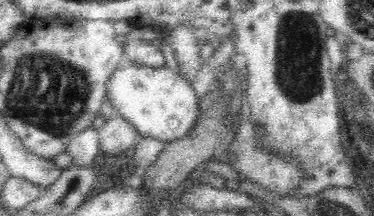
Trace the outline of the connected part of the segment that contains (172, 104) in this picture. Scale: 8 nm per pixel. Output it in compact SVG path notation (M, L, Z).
M125 61L112 75L107 93L114 111L128 118L138 128L141 137L150 137L165 145L181 141L194 133L194 129L206 117L192 81L166 66L152 69Z

